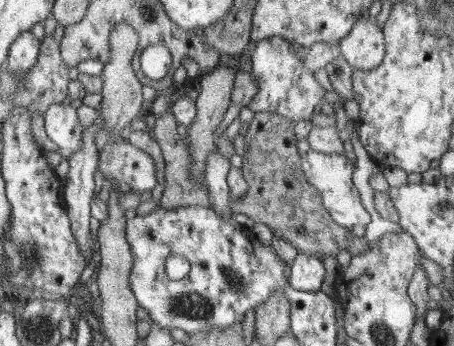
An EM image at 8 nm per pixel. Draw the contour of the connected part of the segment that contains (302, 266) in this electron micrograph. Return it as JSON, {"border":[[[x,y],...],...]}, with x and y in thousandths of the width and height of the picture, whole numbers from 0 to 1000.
{"border":[[[659,728],[641,766],[637,821],[643,832],[670,844],[692,844],[705,835],[718,792],[705,746],[674,740]]]}

